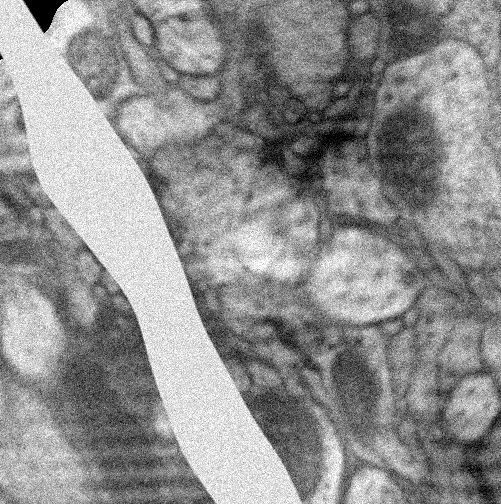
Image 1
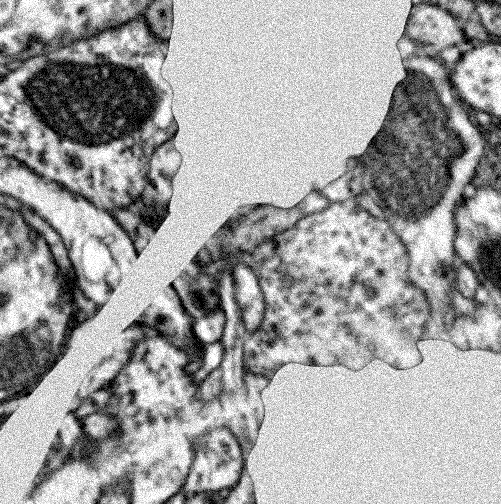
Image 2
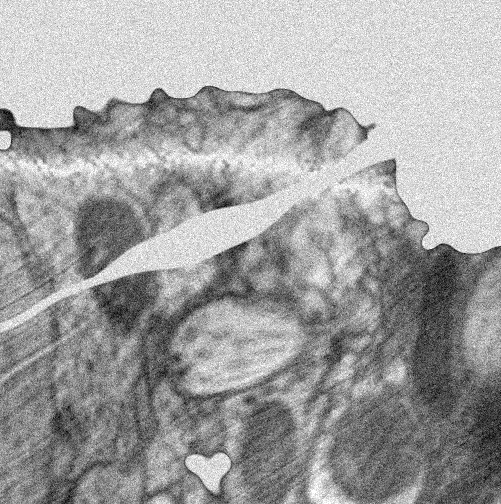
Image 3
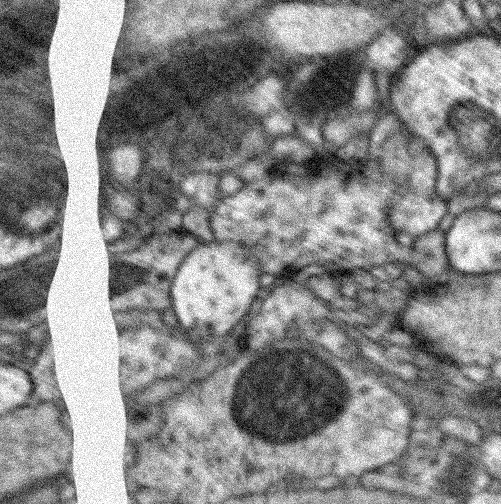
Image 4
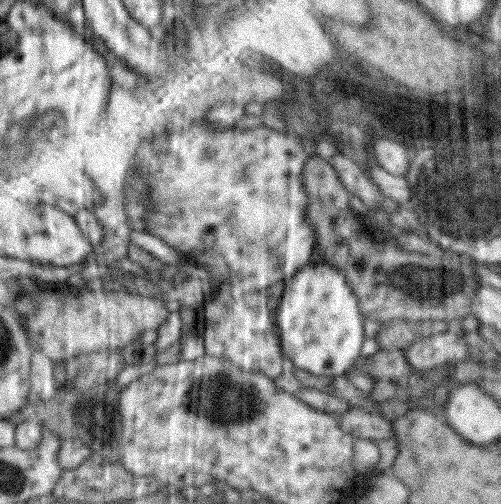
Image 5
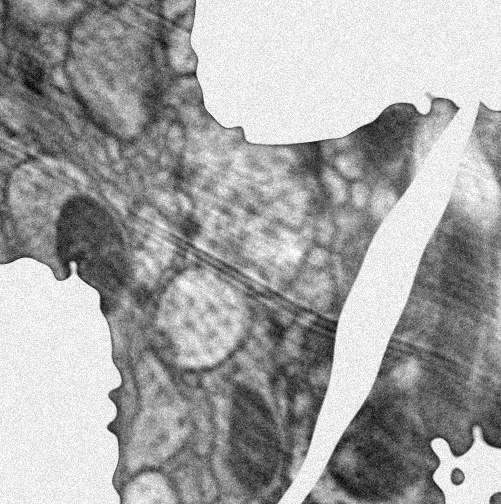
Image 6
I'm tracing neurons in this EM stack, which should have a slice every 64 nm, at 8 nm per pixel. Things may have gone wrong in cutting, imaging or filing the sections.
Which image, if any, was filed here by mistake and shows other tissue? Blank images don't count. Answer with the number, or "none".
2

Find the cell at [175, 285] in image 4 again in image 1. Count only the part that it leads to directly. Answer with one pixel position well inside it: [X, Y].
[360, 278]

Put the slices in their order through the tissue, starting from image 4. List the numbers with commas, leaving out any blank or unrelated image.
4, 6, 3, 1, 5

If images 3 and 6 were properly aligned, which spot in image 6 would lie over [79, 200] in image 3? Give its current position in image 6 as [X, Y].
[69, 195]

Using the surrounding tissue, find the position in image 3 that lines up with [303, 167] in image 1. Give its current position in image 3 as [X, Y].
[212, 185]

